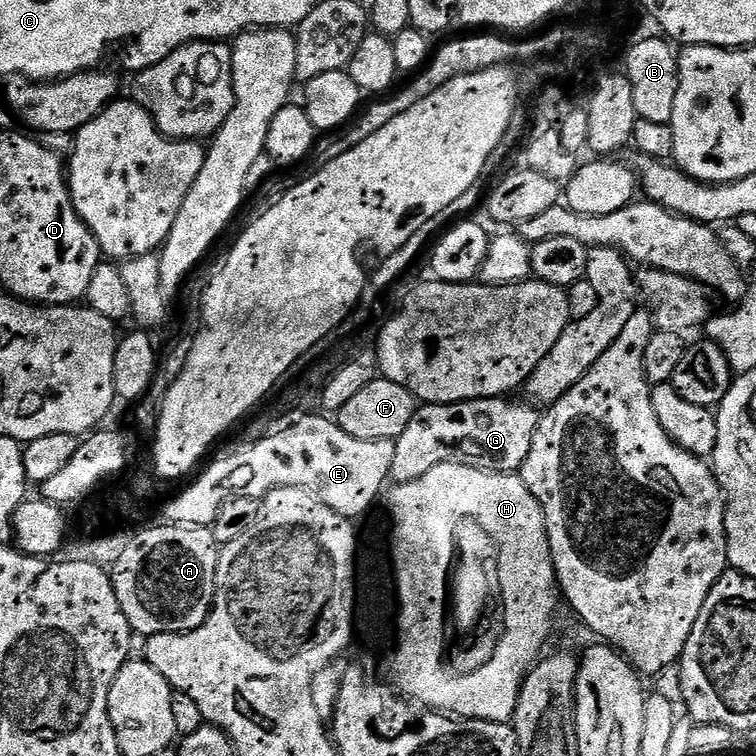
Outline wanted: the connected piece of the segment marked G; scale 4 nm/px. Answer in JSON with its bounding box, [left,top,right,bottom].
[391,396,541,484]

